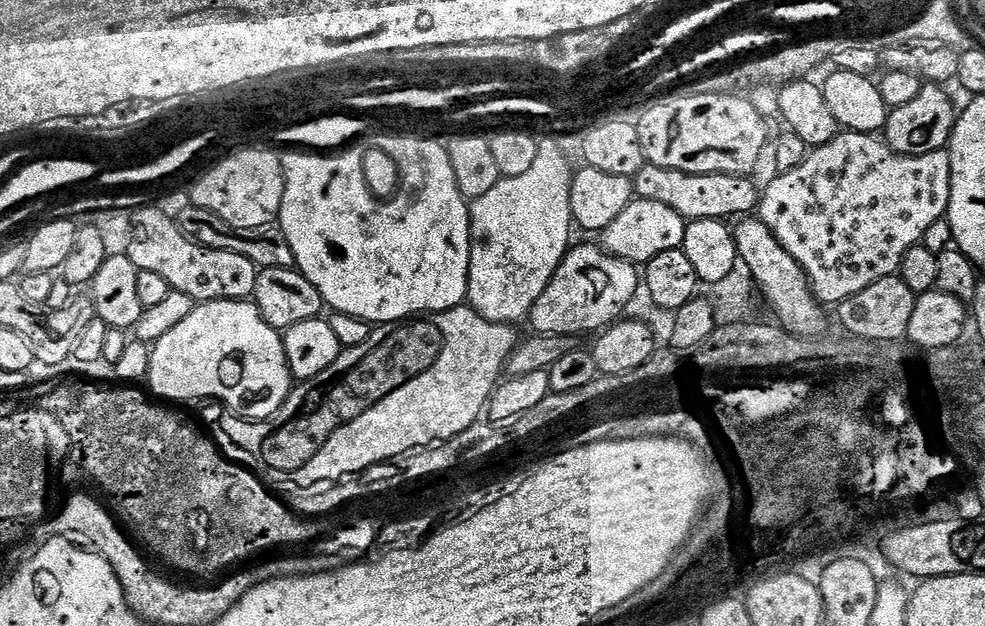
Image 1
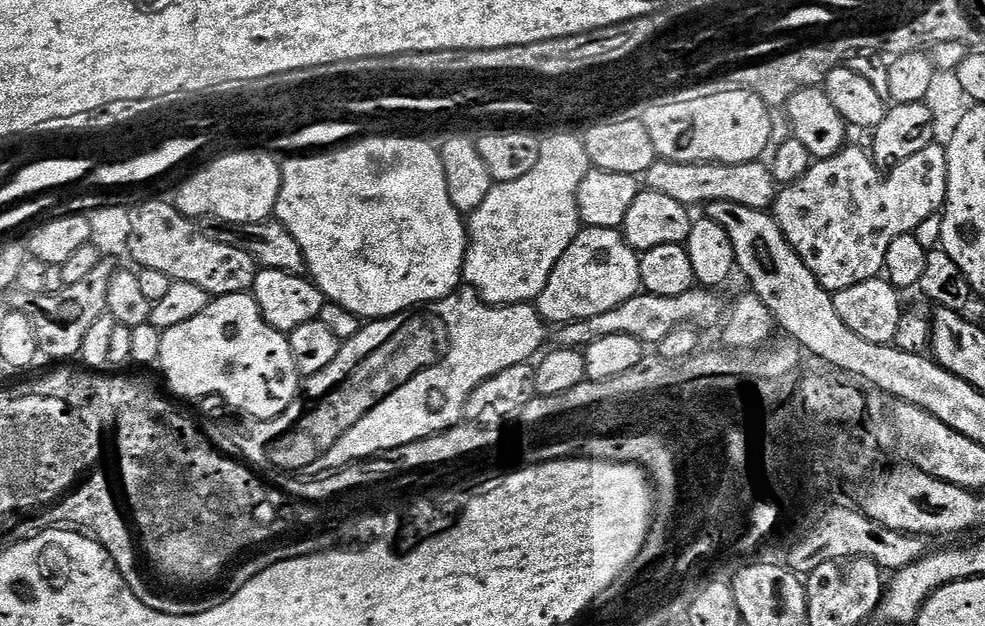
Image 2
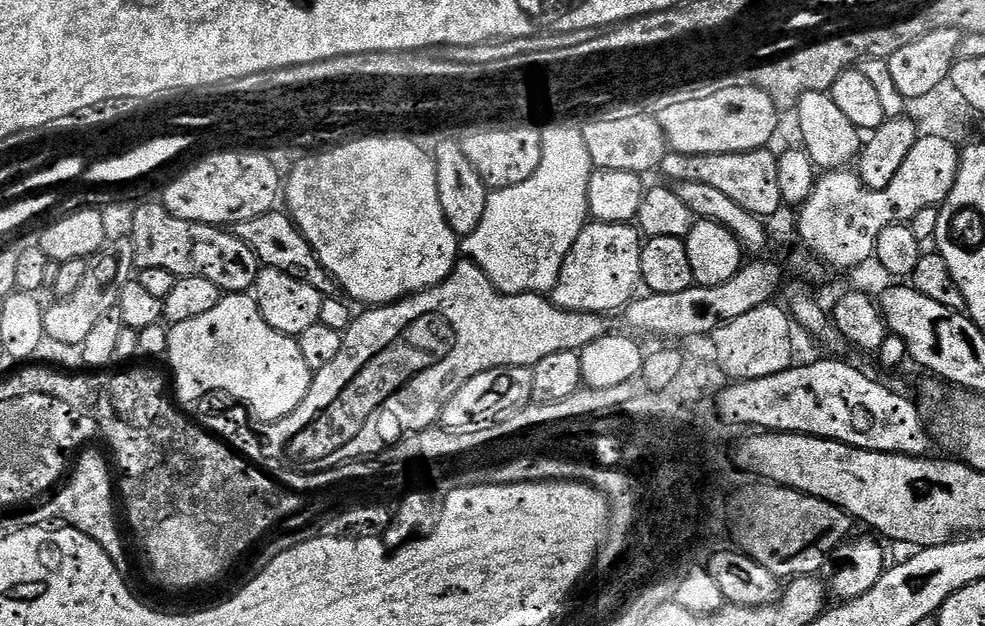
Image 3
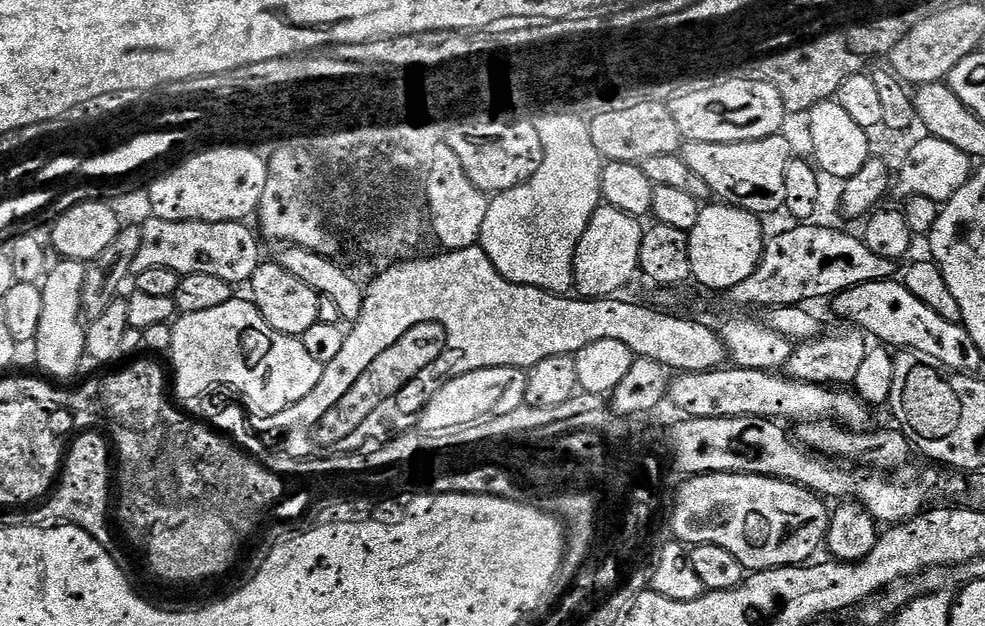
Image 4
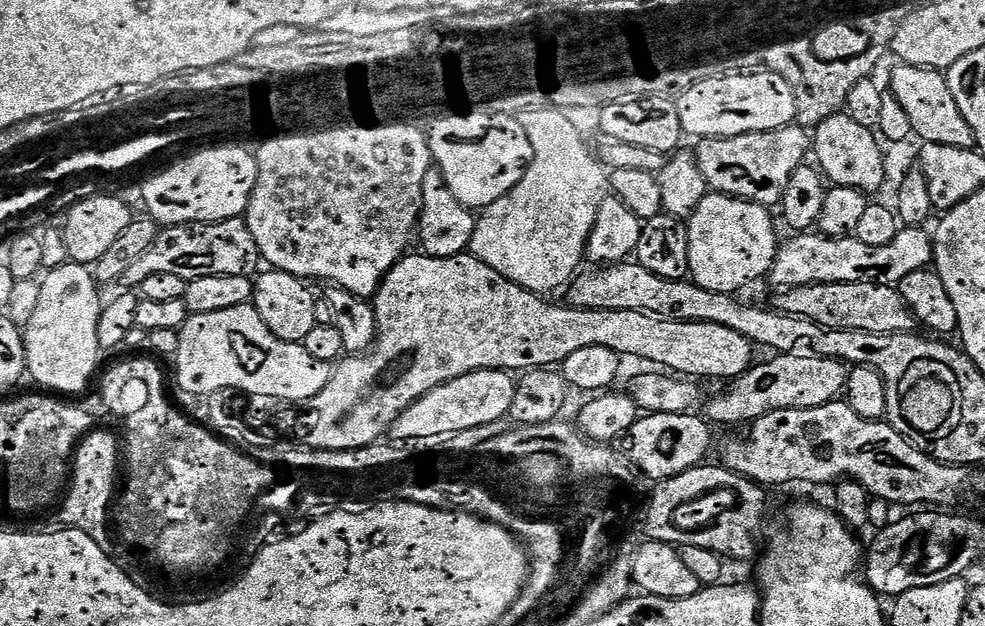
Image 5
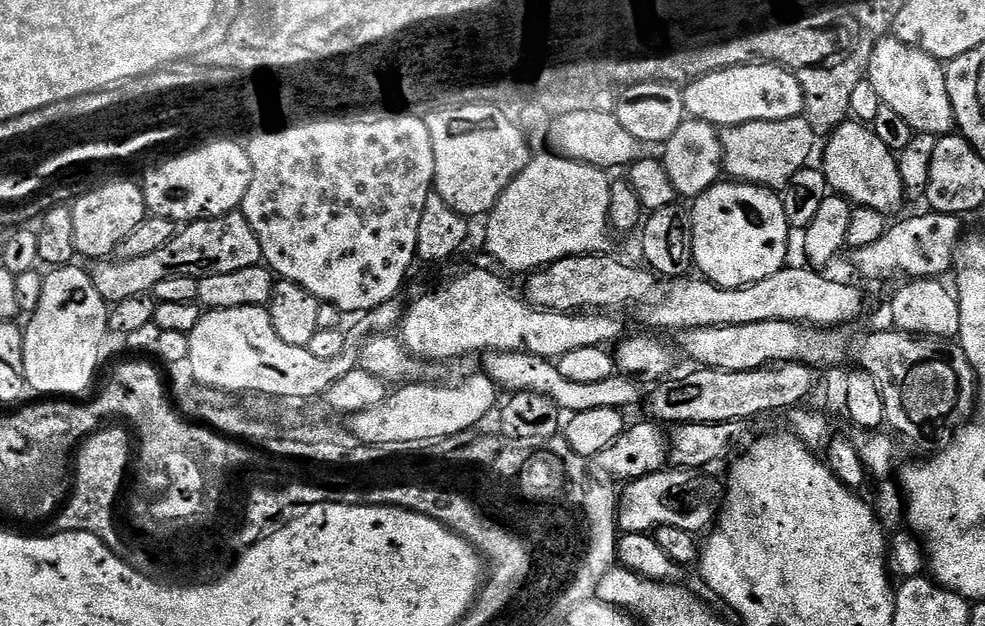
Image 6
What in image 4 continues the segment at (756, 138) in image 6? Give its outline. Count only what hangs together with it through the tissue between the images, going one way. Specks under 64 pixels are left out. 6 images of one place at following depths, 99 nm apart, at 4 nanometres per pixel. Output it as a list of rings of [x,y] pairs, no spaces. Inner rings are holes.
[[[777,134],[750,142],[694,142],[687,141],[678,154],[706,186],[717,201],[732,204],[755,216],[767,218],[771,212],[781,211],[786,202],[786,166],[794,158],[792,144]]]

